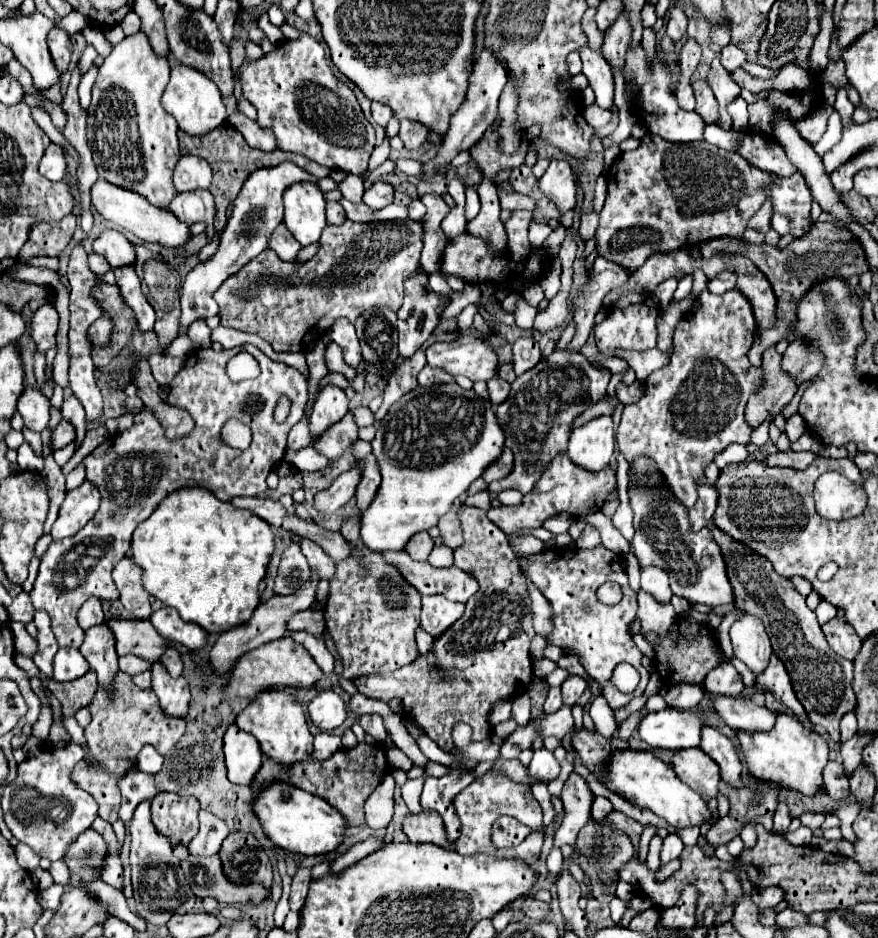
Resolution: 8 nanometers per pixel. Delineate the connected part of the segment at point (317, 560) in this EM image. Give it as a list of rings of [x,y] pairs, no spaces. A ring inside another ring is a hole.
[[[292,536],[292,540],[300,542],[302,550],[304,550],[304,556],[308,558],[308,564],[310,568],[322,578],[322,580],[332,580],[332,564],[336,564],[316,542],[312,540],[306,540],[306,538],[298,538],[298,536]]]

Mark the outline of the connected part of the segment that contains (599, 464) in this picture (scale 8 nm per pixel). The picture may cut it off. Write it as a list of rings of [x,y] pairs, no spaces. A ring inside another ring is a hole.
[[[598,416],[576,430],[568,440],[570,460],[590,472],[608,468],[616,454],[616,434],[610,416]]]

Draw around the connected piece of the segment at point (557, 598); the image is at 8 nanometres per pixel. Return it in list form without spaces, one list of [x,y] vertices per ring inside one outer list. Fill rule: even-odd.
[[[602,544],[592,550],[580,550],[580,548],[568,548],[568,550],[542,550],[538,554],[526,556],[526,576],[536,584],[536,588],[548,598],[548,602],[554,608],[554,632],[548,638],[554,646],[568,646],[574,648],[580,656],[582,666],[586,672],[604,688],[604,696],[612,710],[624,708],[632,698],[638,698],[644,694],[648,684],[648,670],[642,666],[642,654],[632,642],[630,624],[636,620],[638,614],[638,600],[636,592],[628,586],[628,576],[624,570],[624,558],[620,554],[614,554],[612,550],[604,548]],[[604,582],[618,582],[624,590],[624,598],[616,606],[604,606],[596,598],[596,588]],[[628,662],[640,672],[640,684],[632,694],[620,694],[616,686],[610,682],[612,670],[616,664]]]

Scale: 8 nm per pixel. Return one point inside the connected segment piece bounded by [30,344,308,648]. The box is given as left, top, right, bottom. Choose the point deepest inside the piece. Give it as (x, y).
(136, 469)

